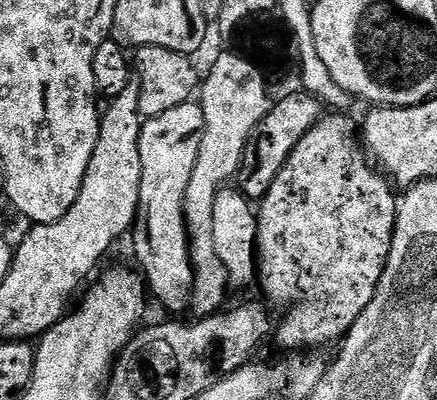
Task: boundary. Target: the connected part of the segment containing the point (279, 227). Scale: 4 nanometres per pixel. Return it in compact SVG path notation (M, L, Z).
M325 114L318 120L316 126L309 131L295 146L295 150L287 158L283 170L271 182L271 190L259 202L257 213L257 271L256 279L261 279L261 288L265 291L265 296L273 304L282 304L286 308L285 317L281 320L281 325L276 325L275 336L285 347L285 350L321 350L324 344L340 341L351 330L351 326L367 310L371 298L375 298L375 290L379 286L379 278L383 278L385 263L391 250L393 241L393 231L397 221L397 201L398 193L393 193L394 185L370 161L359 143L359 128L352 124L345 117L345 114Z

